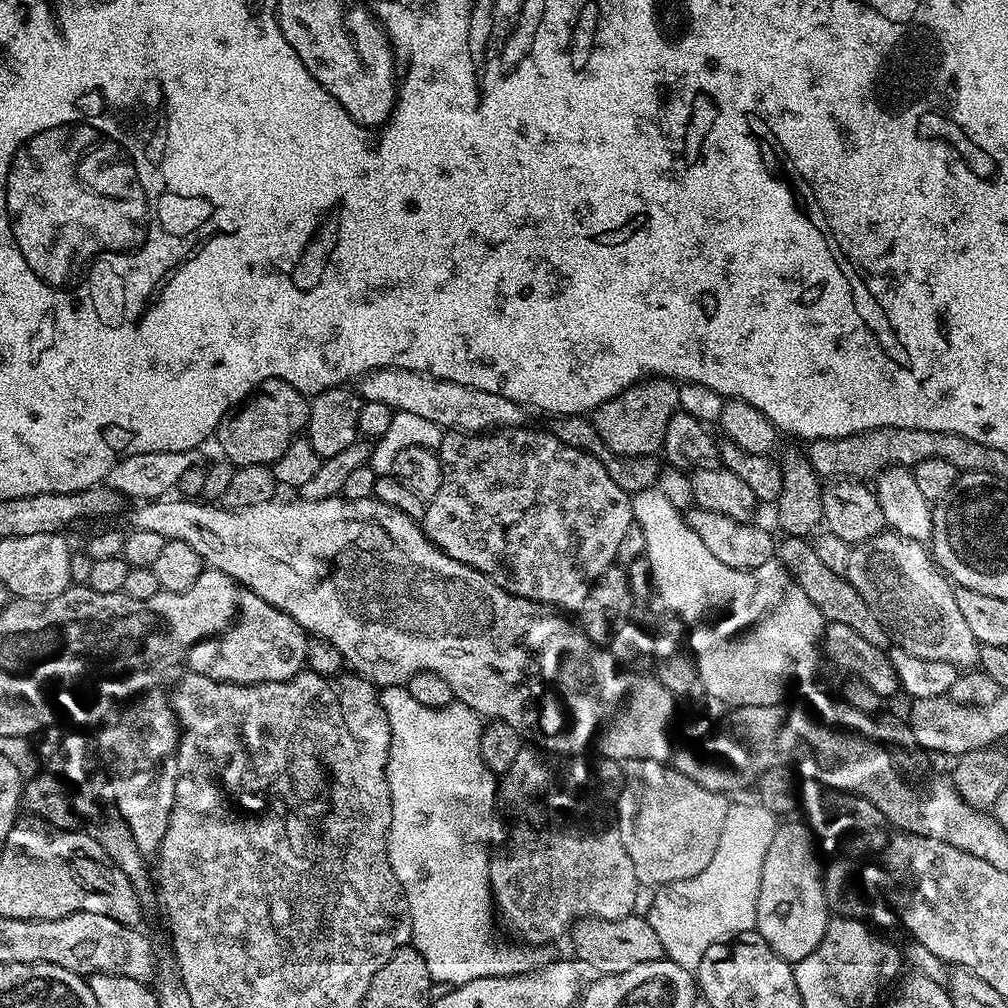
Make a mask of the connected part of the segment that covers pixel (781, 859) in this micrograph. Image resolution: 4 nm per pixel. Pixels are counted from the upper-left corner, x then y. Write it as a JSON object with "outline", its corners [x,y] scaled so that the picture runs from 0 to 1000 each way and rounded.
{"outline":[[[786,815],[771,816],[760,855],[756,855],[749,924],[777,952],[789,954],[800,950],[815,935],[823,902],[817,890],[815,853],[810,850],[808,826],[801,816],[782,816]]]}

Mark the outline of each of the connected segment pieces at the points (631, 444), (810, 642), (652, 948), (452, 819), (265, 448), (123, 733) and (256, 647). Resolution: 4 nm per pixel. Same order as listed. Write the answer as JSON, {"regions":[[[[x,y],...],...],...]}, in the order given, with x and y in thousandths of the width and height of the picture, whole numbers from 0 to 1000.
{"regions":[[[[645,375],[627,382],[605,395],[589,410],[589,422],[605,448],[610,452],[646,452],[659,442],[665,415],[675,404],[675,386],[668,378]]],[[[648,482],[637,487],[630,488],[626,491],[627,497],[627,513],[631,519],[632,525],[639,527],[639,548],[643,551],[641,563],[646,571],[646,582],[649,584],[650,594],[656,595],[661,602],[664,603],[666,610],[670,614],[676,615],[683,628],[683,640],[687,642],[687,648],[690,651],[690,660],[692,661],[692,669],[696,673],[696,681],[699,688],[704,691],[707,690],[714,698],[722,698],[723,703],[735,702],[736,700],[764,700],[765,698],[777,698],[787,689],[789,683],[795,683],[795,688],[801,688],[807,686],[810,675],[810,666],[813,663],[813,655],[815,656],[815,636],[817,633],[817,625],[819,616],[815,608],[812,605],[812,601],[808,601],[808,597],[804,597],[804,593],[800,593],[800,585],[796,585],[796,581],[792,581],[790,576],[781,567],[774,559],[773,555],[767,554],[761,556],[756,562],[751,563],[741,563],[740,565],[732,565],[720,562],[716,558],[712,558],[712,554],[708,554],[708,550],[704,550],[704,546],[700,546],[700,542],[696,538],[696,534],[692,534],[692,530],[688,530],[688,526],[685,526],[682,515],[677,511],[676,505],[666,501],[661,490],[655,486],[653,482]]],[[[628,907],[609,914],[595,913],[593,910],[572,912],[565,921],[565,934],[570,951],[580,961],[588,960],[588,965],[604,968],[617,966],[617,962],[626,962],[637,954],[649,954],[660,951],[659,939],[649,927],[649,919],[638,909]]],[[[392,679],[386,683],[377,683],[377,699],[387,716],[387,748],[383,756],[383,776],[387,780],[387,796],[389,797],[389,811],[387,812],[387,823],[385,824],[385,854],[395,871],[395,875],[401,884],[401,890],[407,903],[407,915],[409,916],[408,939],[423,954],[423,962],[427,962],[427,970],[434,976],[439,978],[451,978],[470,974],[470,970],[490,970],[491,968],[513,968],[523,964],[532,964],[536,960],[547,956],[553,951],[553,938],[546,937],[522,937],[519,935],[507,935],[508,937],[491,937],[488,934],[488,905],[490,909],[490,898],[488,895],[488,880],[486,879],[486,833],[484,828],[488,825],[488,813],[490,817],[490,807],[492,804],[492,783],[494,781],[493,767],[487,766],[478,752],[478,728],[482,718],[473,706],[466,700],[449,696],[439,698],[437,702],[428,702],[415,692],[407,688],[404,681]]],[[[265,377],[241,401],[224,410],[214,424],[212,437],[218,439],[217,451],[235,464],[274,459],[280,450],[305,426],[308,411],[307,394],[301,393],[288,379]]],[[[159,685],[134,691],[124,702],[127,703],[112,718],[104,717],[98,723],[99,730],[94,735],[98,753],[113,780],[113,796],[117,796],[117,804],[125,812],[125,819],[129,819],[129,827],[140,848],[150,851],[158,846],[173,804],[177,768],[175,742],[181,723],[175,717],[175,706],[168,691],[164,688],[162,690]]],[[[245,585],[236,591],[236,606],[230,621],[216,631],[201,635],[187,646],[186,666],[229,679],[280,677],[297,669],[304,659],[304,641],[308,631],[288,609],[260,597],[256,589]]]]}

